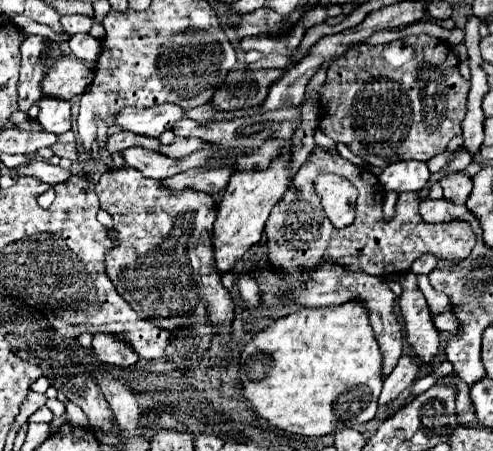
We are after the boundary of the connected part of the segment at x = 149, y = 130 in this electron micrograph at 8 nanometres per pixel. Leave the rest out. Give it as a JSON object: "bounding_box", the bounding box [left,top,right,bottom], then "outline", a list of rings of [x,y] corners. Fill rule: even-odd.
{"bounding_box":[117,103,185,137],"outline":[[[163,103],[151,109],[125,109],[117,115],[117,125],[137,135],[161,137],[165,131],[171,131],[173,125],[185,117],[185,111],[173,103]]]}

